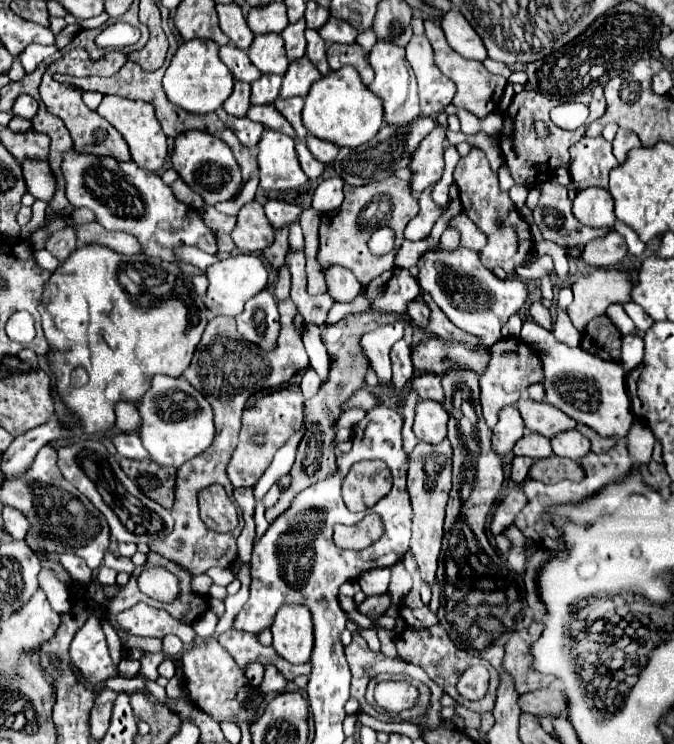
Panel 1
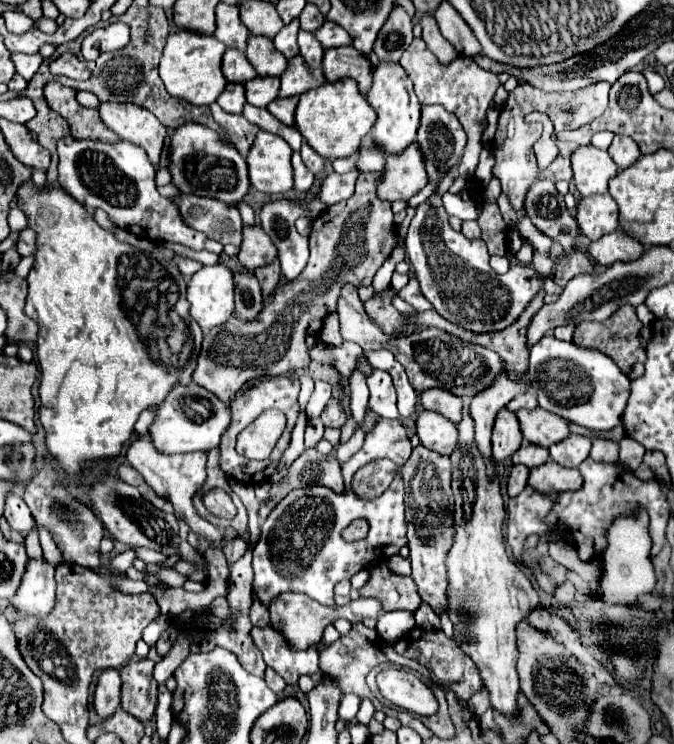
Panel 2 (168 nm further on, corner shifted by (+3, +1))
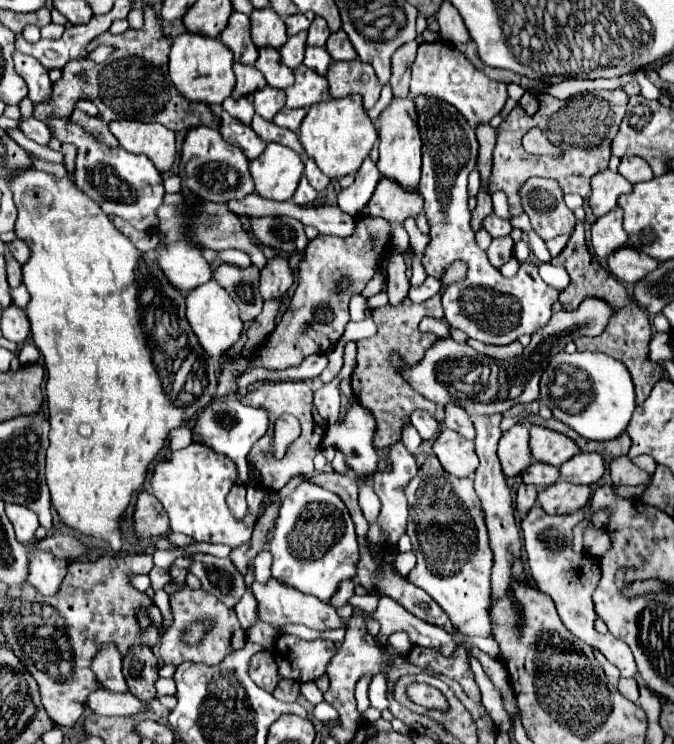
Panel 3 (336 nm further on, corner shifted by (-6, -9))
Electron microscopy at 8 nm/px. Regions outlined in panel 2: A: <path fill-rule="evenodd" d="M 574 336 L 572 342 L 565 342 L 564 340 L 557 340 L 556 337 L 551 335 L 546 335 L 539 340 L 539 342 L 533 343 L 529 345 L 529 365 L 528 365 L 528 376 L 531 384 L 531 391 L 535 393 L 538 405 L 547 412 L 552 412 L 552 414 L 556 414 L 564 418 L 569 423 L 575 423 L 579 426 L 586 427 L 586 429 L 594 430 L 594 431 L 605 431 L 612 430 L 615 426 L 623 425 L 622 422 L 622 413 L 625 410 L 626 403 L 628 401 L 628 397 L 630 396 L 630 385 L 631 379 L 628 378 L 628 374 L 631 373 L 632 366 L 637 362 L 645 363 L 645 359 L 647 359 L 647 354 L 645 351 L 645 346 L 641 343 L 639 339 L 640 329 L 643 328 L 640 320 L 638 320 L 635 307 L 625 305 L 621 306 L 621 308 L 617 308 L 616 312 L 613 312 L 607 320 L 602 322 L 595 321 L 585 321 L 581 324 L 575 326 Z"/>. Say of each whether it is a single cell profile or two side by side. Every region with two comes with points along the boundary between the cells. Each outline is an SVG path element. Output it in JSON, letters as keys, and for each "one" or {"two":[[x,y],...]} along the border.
{"A":{"two":[[572,343],[602,351],[627,375]]}}

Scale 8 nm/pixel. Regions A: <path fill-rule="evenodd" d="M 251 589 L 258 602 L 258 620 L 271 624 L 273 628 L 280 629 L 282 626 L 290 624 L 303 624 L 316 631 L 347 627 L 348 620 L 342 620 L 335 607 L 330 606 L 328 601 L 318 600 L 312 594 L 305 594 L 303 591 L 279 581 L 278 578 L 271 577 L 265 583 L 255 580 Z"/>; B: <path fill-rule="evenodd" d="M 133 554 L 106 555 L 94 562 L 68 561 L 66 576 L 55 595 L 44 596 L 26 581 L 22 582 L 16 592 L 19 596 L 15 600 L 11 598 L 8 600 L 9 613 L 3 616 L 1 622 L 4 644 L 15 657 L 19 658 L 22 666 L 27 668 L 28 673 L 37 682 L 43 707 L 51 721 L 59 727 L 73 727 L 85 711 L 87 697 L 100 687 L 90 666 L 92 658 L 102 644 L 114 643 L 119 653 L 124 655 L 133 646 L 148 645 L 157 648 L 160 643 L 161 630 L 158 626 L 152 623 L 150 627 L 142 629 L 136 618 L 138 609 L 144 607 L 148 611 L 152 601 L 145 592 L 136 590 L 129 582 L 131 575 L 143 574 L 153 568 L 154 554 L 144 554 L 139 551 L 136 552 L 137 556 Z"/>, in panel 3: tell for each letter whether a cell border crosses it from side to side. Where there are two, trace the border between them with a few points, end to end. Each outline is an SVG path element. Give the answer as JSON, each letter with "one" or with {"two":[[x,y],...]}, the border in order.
{"A":"one","B":"one"}

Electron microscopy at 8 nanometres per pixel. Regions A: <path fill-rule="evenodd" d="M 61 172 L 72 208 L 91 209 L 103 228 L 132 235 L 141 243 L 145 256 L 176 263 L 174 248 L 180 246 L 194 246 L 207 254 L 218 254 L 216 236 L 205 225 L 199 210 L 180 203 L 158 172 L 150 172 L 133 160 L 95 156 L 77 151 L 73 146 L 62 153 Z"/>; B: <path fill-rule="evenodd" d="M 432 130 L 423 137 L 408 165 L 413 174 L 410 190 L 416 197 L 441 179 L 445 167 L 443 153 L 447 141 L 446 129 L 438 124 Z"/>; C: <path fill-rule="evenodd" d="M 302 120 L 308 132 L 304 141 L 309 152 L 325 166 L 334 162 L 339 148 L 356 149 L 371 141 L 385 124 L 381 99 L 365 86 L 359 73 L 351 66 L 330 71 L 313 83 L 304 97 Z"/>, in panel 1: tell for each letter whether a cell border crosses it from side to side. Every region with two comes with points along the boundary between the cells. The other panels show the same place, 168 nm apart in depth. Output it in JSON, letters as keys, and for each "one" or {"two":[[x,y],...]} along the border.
{"A":"one","B":"one","C":{"two":[[308,134],[310,133],[320,139],[333,142],[340,147]]}}

